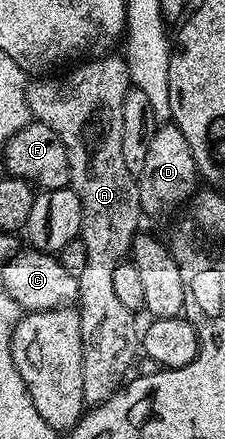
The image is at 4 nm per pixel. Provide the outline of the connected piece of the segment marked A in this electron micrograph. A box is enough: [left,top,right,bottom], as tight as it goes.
[25,57,141,404]

